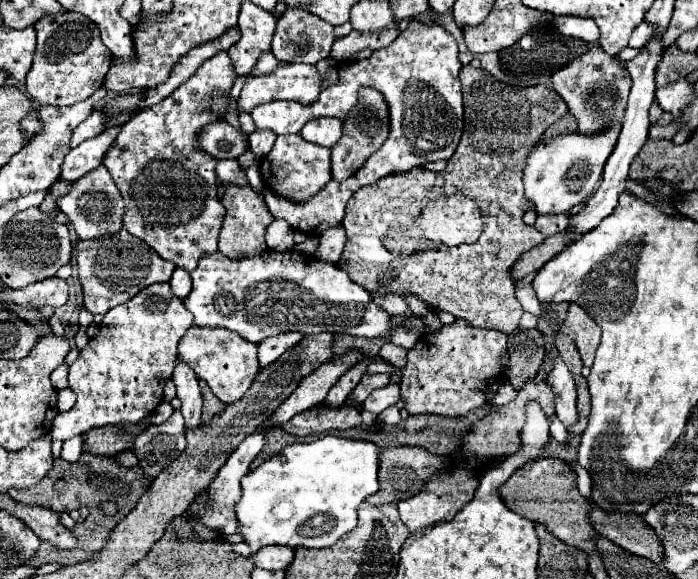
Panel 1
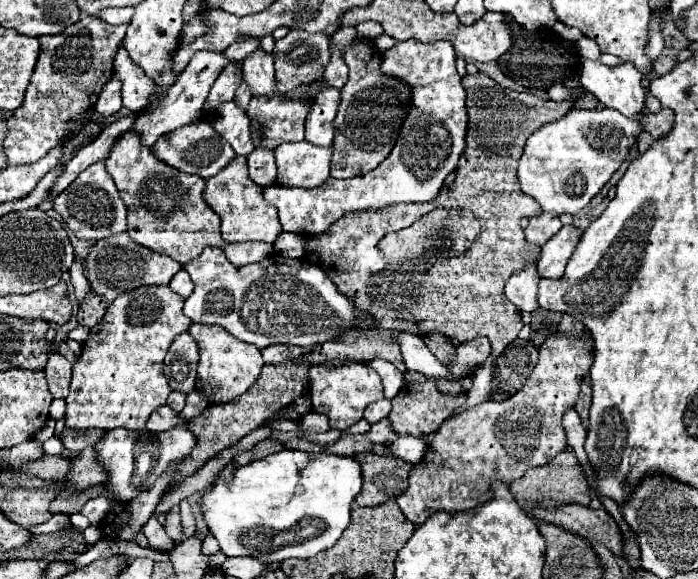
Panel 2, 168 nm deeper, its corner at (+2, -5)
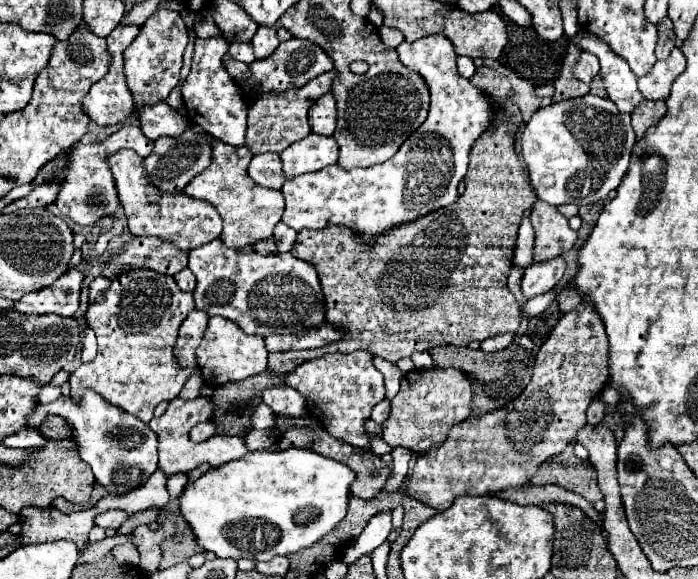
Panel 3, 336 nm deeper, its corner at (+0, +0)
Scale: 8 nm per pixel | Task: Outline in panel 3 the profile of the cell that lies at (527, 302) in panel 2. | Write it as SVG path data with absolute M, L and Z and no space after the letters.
M524 216L520 222L520 230L518 230L518 240L516 240L516 248L514 248L514 266L516 268L526 268L528 264L532 264L534 260L534 230L530 226L530 218Z

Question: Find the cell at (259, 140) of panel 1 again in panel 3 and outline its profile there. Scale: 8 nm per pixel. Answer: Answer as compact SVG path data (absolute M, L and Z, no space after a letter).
M264 152L264 154L256 154L250 162L248 168L250 178L264 186L264 188L282 188L286 182L286 176L282 172L282 164L280 164L280 156L274 152Z

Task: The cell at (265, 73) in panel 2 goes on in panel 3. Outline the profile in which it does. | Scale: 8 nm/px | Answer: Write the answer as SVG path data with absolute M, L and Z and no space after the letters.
M258 28L256 36L252 38L252 48L254 48L256 60L268 58L278 48L278 44L280 44L280 40L276 36L276 28Z

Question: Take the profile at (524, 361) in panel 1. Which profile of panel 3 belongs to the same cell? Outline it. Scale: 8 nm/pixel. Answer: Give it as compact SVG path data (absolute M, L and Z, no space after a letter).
M512 342L508 348L498 350L498 352L482 352L482 350L472 350L468 346L458 348L458 346L434 346L430 350L430 356L434 358L436 368L460 368L470 384L472 384L472 416L480 416L488 410L496 410L500 406L506 406L510 400L514 400L524 386L530 380L532 368L536 354L528 348L522 348L518 342Z

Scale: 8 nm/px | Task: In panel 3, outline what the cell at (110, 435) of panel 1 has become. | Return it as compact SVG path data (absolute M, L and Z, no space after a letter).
M48 416L48 420L38 430L52 440L64 440L64 438L70 438L72 434L72 428L60 416Z

